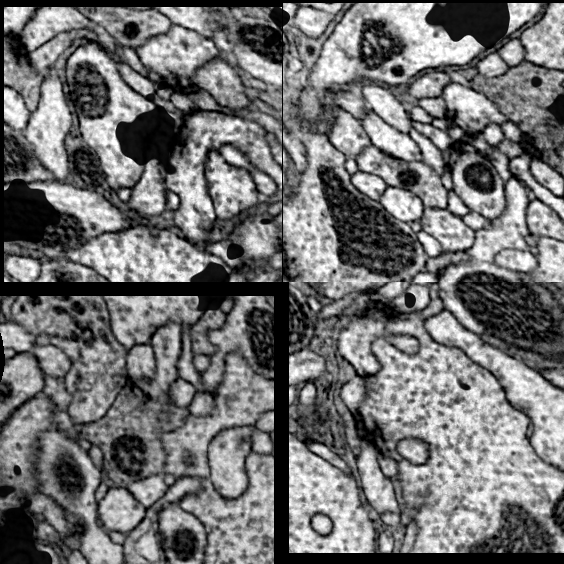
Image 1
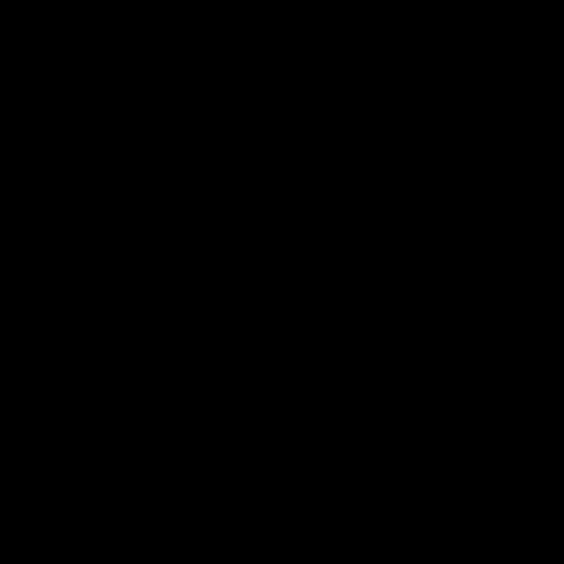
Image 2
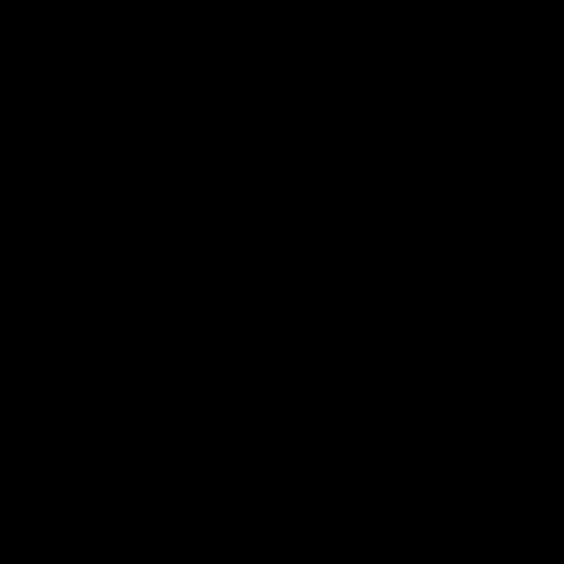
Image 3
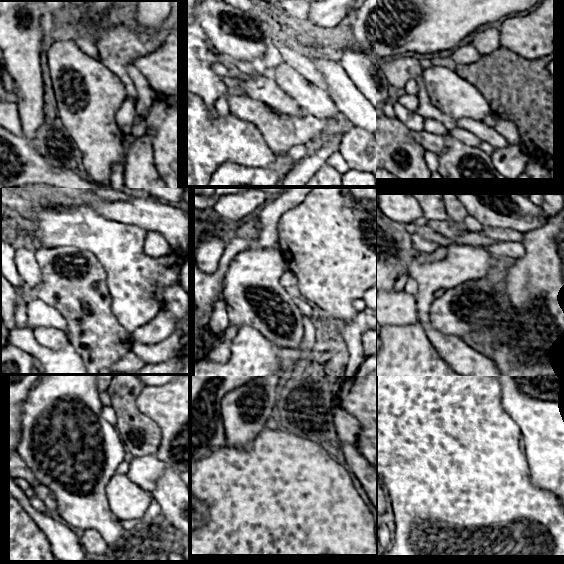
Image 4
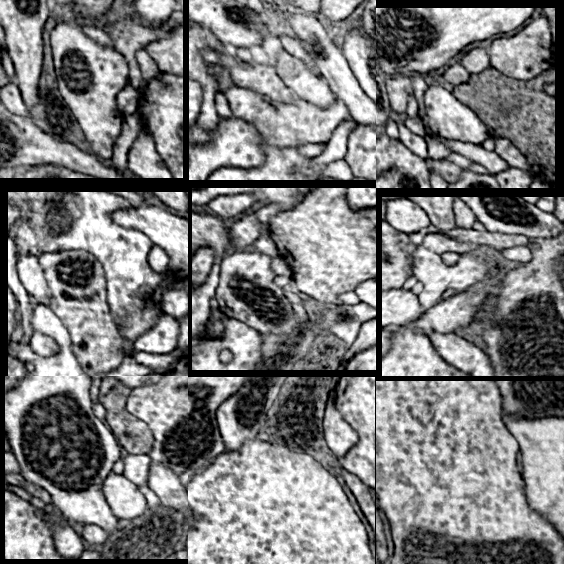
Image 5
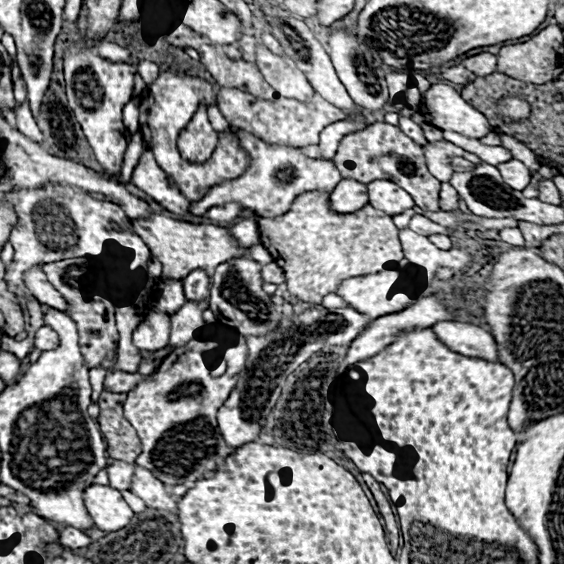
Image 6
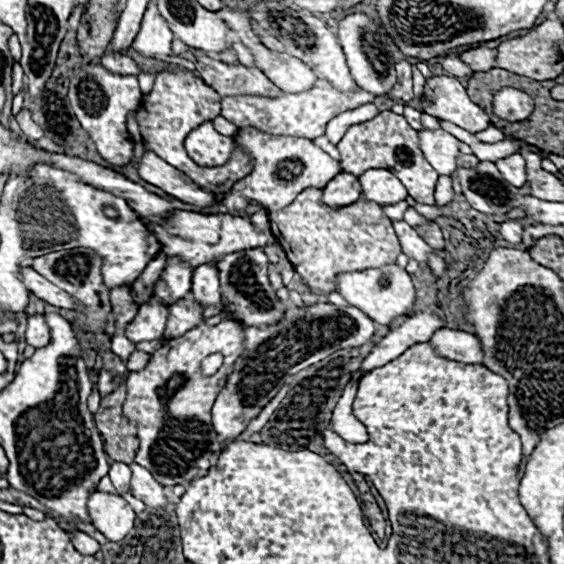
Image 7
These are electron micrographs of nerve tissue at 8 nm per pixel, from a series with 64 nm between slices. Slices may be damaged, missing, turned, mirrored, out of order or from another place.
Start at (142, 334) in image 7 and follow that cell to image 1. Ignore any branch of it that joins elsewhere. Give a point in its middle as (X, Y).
(141, 361)

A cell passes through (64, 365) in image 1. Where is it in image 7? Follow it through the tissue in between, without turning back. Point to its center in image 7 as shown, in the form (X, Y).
(38, 334)

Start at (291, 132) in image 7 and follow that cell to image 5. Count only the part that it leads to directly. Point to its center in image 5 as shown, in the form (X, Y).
(293, 124)

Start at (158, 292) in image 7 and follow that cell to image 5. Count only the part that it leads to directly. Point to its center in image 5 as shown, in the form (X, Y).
(177, 304)

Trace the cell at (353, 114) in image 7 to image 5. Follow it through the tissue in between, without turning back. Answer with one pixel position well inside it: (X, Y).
(338, 148)

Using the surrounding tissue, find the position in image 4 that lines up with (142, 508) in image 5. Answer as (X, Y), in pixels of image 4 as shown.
(143, 510)

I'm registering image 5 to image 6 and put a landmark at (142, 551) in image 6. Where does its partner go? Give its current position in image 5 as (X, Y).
(154, 540)

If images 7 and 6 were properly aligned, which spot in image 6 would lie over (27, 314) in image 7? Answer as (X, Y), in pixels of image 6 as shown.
(36, 318)

